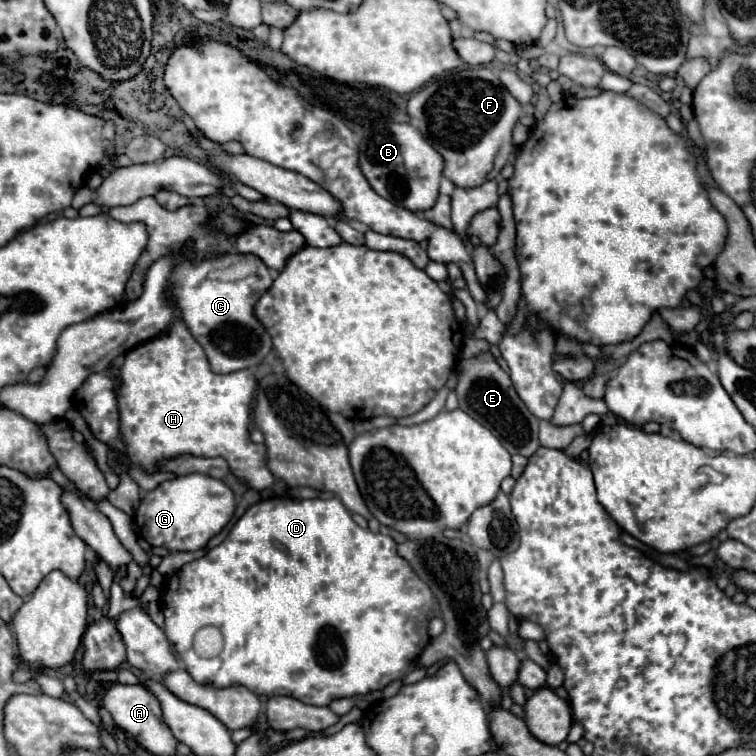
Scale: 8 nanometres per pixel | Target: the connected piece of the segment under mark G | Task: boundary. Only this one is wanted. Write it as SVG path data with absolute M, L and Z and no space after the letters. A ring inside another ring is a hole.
M186 474L150 490L134 514L134 524L150 546L164 546L170 552L194 552L204 548L230 522L232 514L234 494L222 480Z

